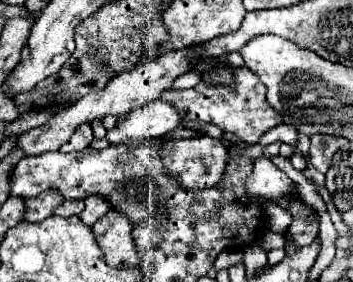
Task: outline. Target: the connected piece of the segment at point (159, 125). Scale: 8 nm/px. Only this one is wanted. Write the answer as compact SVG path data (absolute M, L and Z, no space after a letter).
M147 102L139 108L135 108L123 122L117 122L113 130L107 130L107 140L111 144L119 144L125 140L147 140L161 136L175 130L179 126L179 114L175 114L175 108L169 102Z

